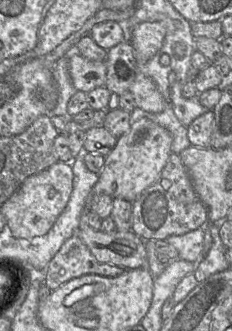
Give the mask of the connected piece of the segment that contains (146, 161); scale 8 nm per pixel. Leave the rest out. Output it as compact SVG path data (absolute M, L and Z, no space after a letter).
M147 114L134 117L129 131L117 139L113 150L105 157L99 180L92 189L94 194L106 194L134 202L159 177L171 153L172 136Z

